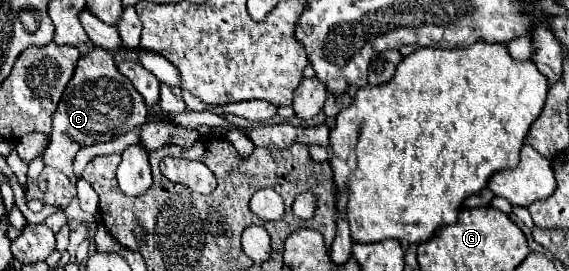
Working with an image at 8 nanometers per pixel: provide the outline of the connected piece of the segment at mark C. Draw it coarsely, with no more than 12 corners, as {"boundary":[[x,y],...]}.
{"boundary":[[94,45],[54,113],[44,165],[118,139],[148,107]]}

